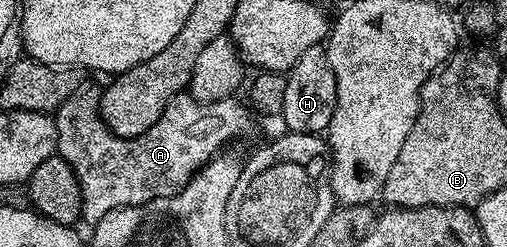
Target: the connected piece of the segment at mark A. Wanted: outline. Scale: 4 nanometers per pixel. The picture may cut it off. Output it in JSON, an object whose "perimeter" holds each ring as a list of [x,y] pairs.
{"perimeter":[[[84,86],[75,92],[58,111],[54,112],[55,128],[57,129],[57,145],[55,150],[73,169],[77,181],[81,185],[81,219],[85,224],[94,225],[118,207],[141,205],[154,199],[169,199],[199,174],[206,163],[214,159],[224,150],[223,147],[230,139],[235,139],[247,127],[248,108],[238,103],[238,98],[218,99],[212,103],[204,103],[202,99],[195,99],[189,93],[174,95],[157,125],[153,125],[145,133],[137,137],[122,139],[117,137],[105,125],[99,112],[100,92]]]}

